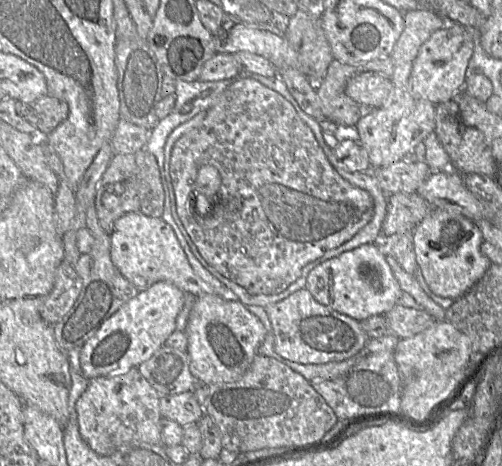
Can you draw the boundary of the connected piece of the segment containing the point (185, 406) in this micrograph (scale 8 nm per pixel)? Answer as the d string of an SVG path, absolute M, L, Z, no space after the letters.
M194 392L160 396L160 413L164 418L177 422L182 427L197 424L204 415Z

